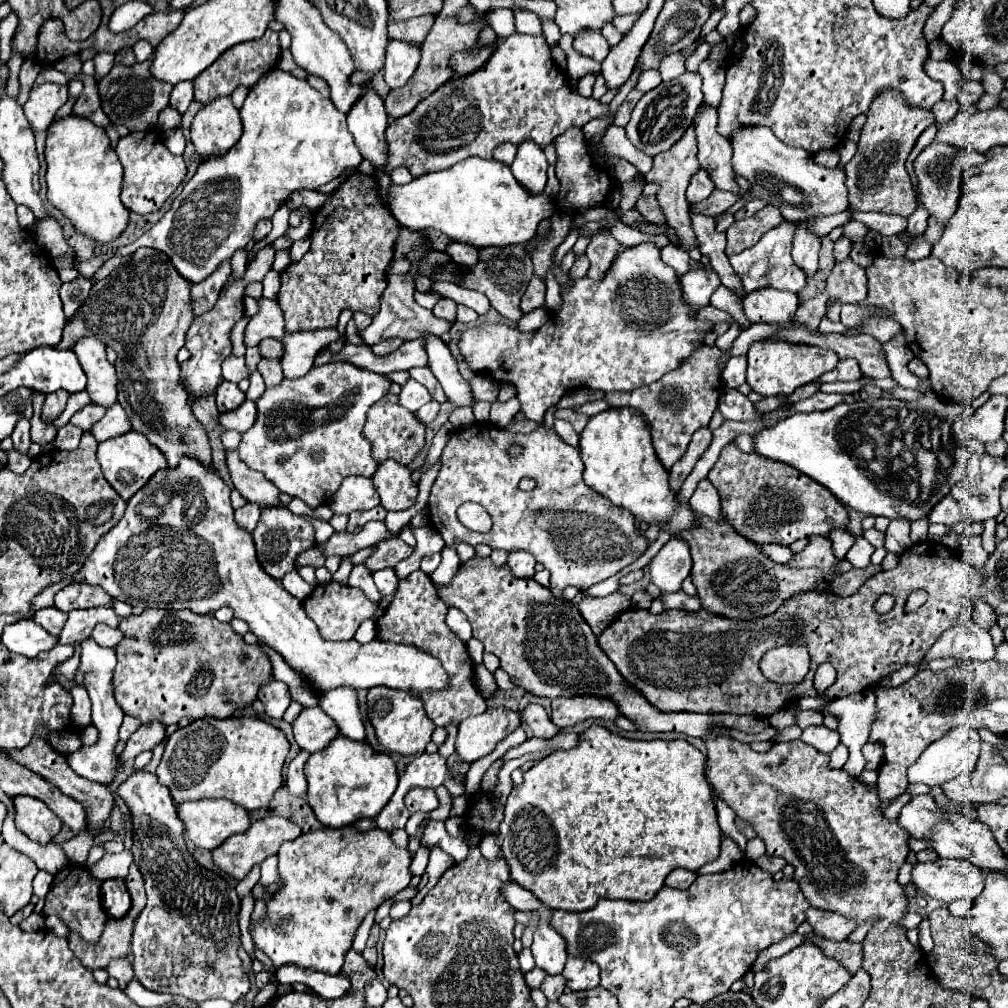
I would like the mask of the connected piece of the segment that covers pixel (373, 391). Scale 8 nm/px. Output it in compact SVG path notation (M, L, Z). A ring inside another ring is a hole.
M339 362L313 366L311 372L299 380L285 378L279 386L267 388L259 398L257 422L243 434L237 452L249 468L263 472L281 492L301 498L311 508L323 506L347 476L369 478L377 470L379 464L371 458L371 444L363 436L363 424L371 404L381 400L389 392L391 384L393 382L385 374L367 372L365 368L355 368L355 364Z

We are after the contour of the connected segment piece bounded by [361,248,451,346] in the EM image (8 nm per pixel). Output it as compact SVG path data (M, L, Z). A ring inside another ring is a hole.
M427 248L425 256L419 260L423 262L421 266L419 264L413 264L411 262L411 268L407 274L399 274L399 276L389 276L387 278L387 288L381 296L381 312L373 318L373 322L361 332L361 338L365 340L367 346L373 346L373 344L379 344L383 340L391 340L391 338L401 338L401 340L415 340L419 334L423 332L429 332L429 334L435 334L435 336L443 336L445 332L451 330L451 322L443 322L443 320L437 320L433 316L431 310L425 310L421 308L413 294L415 294L415 284L421 276L425 278L431 278L433 280L433 274L443 270L445 266L451 264L451 258L445 254L445 252L439 252L435 248Z

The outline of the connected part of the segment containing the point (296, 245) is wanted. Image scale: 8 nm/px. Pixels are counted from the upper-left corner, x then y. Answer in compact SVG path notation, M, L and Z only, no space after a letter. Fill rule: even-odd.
M303 238L303 240L293 242L293 246L291 246L291 260L293 262L299 262L303 258L303 254L309 250L309 246L311 246L311 240L309 238Z

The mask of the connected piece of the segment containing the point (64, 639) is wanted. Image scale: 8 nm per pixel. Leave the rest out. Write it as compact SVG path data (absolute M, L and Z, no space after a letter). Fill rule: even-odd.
M89 608L89 610L71 610L67 614L67 622L61 630L61 634L57 636L59 644L75 644L81 642L83 638L87 638L91 634L91 630L95 628L95 624L109 624L109 626L117 626L121 620L119 616L113 612L113 608Z

